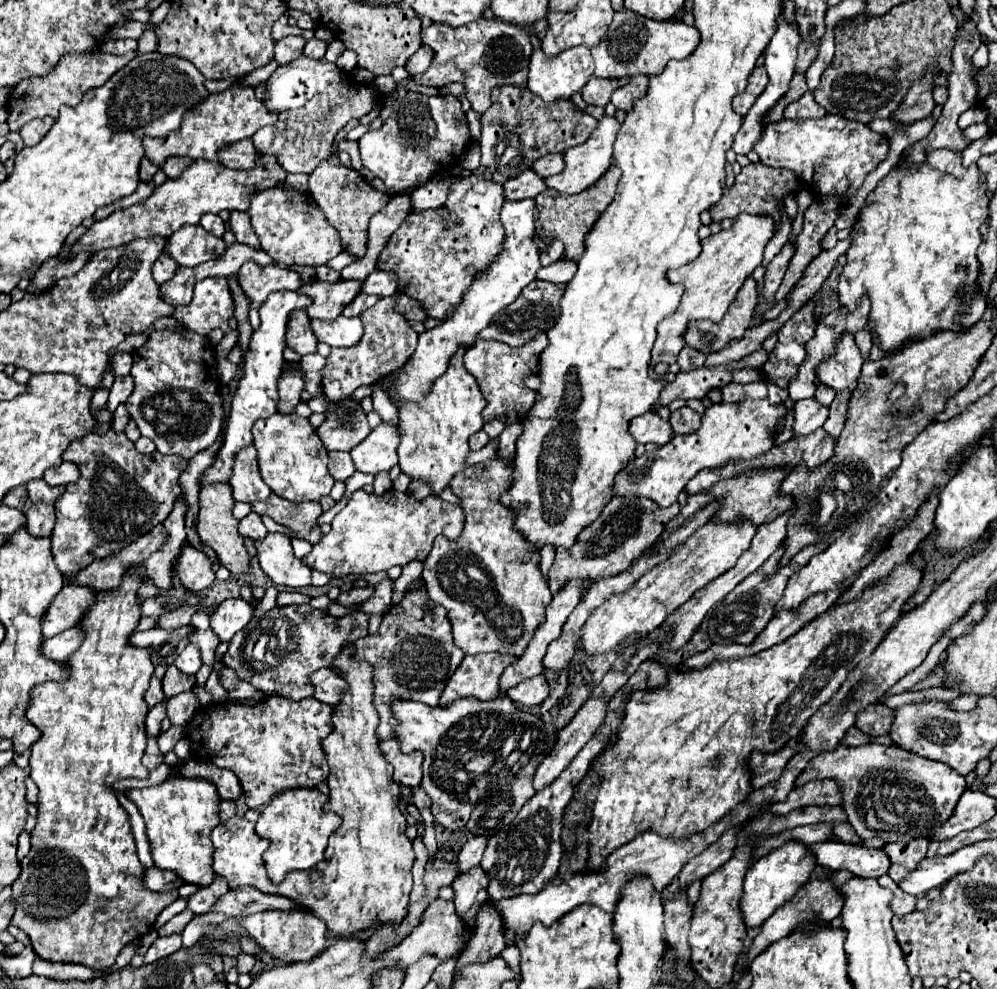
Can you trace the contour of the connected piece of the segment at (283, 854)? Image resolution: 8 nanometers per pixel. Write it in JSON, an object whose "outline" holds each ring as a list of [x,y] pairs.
{"outline":[[[296,788],[278,794],[260,814],[255,832],[270,840],[270,848],[264,853],[266,872],[274,882],[280,882],[290,870],[308,870],[324,860],[324,850],[330,834],[338,828],[338,816],[324,810],[328,796],[314,788]]]}

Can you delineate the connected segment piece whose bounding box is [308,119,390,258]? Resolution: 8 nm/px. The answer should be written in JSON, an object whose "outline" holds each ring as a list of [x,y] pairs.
{"outline":[[[352,119],[336,134],[334,144],[332,144],[332,156],[326,158],[326,162],[320,162],[316,166],[316,170],[310,174],[310,182],[308,182],[312,198],[316,200],[320,210],[324,212],[328,224],[332,228],[336,228],[336,232],[340,236],[342,250],[352,254],[352,256],[356,256],[356,258],[362,258],[366,254],[366,248],[368,248],[368,222],[370,222],[370,218],[374,214],[378,214],[390,202],[390,196],[386,192],[380,192],[380,190],[372,188],[364,180],[364,176],[360,172],[356,172],[354,168],[342,164],[340,158],[338,158],[338,144],[342,142],[342,138],[349,131],[359,124],[359,119]]]}

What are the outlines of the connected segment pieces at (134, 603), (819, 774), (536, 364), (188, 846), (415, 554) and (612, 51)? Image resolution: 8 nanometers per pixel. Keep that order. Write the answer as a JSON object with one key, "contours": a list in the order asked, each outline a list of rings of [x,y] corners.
{"contours":[[[[130,570],[130,574],[124,578],[124,582],[110,592],[98,592],[96,594],[96,602],[94,606],[86,612],[86,616],[80,620],[80,626],[86,630],[86,638],[80,646],[80,650],[76,650],[76,654],[72,654],[66,662],[72,670],[70,678],[66,682],[44,682],[40,686],[36,686],[32,690],[32,702],[30,708],[26,710],[26,718],[42,732],[42,736],[32,744],[32,756],[30,756],[30,778],[36,782],[38,786],[38,816],[36,816],[36,826],[32,830],[32,848],[30,852],[22,858],[20,862],[20,876],[16,878],[16,882],[12,884],[12,898],[16,902],[16,912],[12,916],[12,926],[20,928],[22,932],[28,934],[34,952],[48,960],[48,962],[72,962],[72,964],[84,964],[90,966],[94,970],[102,970],[108,968],[116,962],[116,956],[120,954],[120,950],[136,940],[142,938],[156,922],[158,914],[170,906],[176,898],[178,892],[170,890],[170,892],[150,892],[142,886],[142,876],[144,876],[144,866],[140,864],[138,856],[136,856],[136,844],[134,844],[134,836],[132,836],[132,828],[130,828],[130,820],[128,814],[122,810],[118,798],[116,798],[116,790],[110,786],[116,780],[126,778],[145,779],[149,775],[149,771],[142,766],[142,754],[146,748],[146,728],[144,728],[144,718],[148,712],[148,704],[144,702],[144,692],[150,684],[150,678],[154,674],[154,664],[150,662],[150,650],[146,648],[134,648],[130,646],[128,638],[130,634],[136,630],[136,624],[140,620],[140,602],[136,598],[136,590],[140,586],[140,578],[136,574],[136,570]]],[[[840,744],[832,752],[818,754],[796,778],[796,786],[818,778],[834,778],[842,784],[844,810],[858,836],[864,840],[882,838],[884,842],[908,842],[912,838],[930,840],[932,830],[938,830],[950,814],[954,814],[956,802],[966,790],[964,776],[956,774],[950,766],[920,758],[898,746],[880,744]]],[[[544,334],[524,344],[522,348],[510,348],[508,344],[496,340],[480,340],[464,354],[464,366],[478,380],[488,402],[484,408],[484,420],[500,418],[504,424],[514,424],[526,418],[536,392],[530,390],[524,380],[528,376],[540,374],[540,350],[544,350],[544,346],[548,346],[548,338]]],[[[174,776],[168,782],[162,782],[160,786],[128,790],[126,796],[138,806],[146,822],[146,834],[152,846],[154,866],[180,874],[180,878],[186,884],[196,884],[196,886],[210,884],[214,880],[214,870],[212,870],[214,846],[210,840],[210,832],[220,822],[218,816],[220,796],[216,792],[216,786],[212,786],[208,780],[202,778]]],[[[356,490],[346,508],[336,514],[332,520],[332,530],[312,546],[312,552],[302,558],[302,562],[314,570],[320,570],[328,576],[346,576],[346,574],[368,574],[368,572],[380,572],[388,570],[392,566],[406,566],[412,560],[426,560],[428,552],[432,550],[432,542],[436,536],[444,534],[446,538],[454,540],[464,526],[464,510],[458,504],[444,502],[442,498],[424,498],[424,500],[414,500],[410,494],[402,492],[386,492],[382,496],[376,494],[366,494],[364,490]]],[[[622,10],[614,14],[606,36],[598,46],[592,48],[592,58],[596,64],[594,76],[600,78],[632,78],[636,74],[656,76],[664,70],[666,62],[676,58],[682,60],[690,56],[700,42],[700,32],[684,22],[656,22],[638,16],[632,10]]]]}

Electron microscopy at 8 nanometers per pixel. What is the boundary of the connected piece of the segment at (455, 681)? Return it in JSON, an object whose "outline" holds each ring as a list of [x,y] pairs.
{"outline":[[[488,652],[464,656],[452,678],[448,680],[440,706],[448,706],[458,698],[478,698],[478,700],[494,700],[498,698],[498,682],[500,674],[508,664],[512,664],[516,656]]]}

